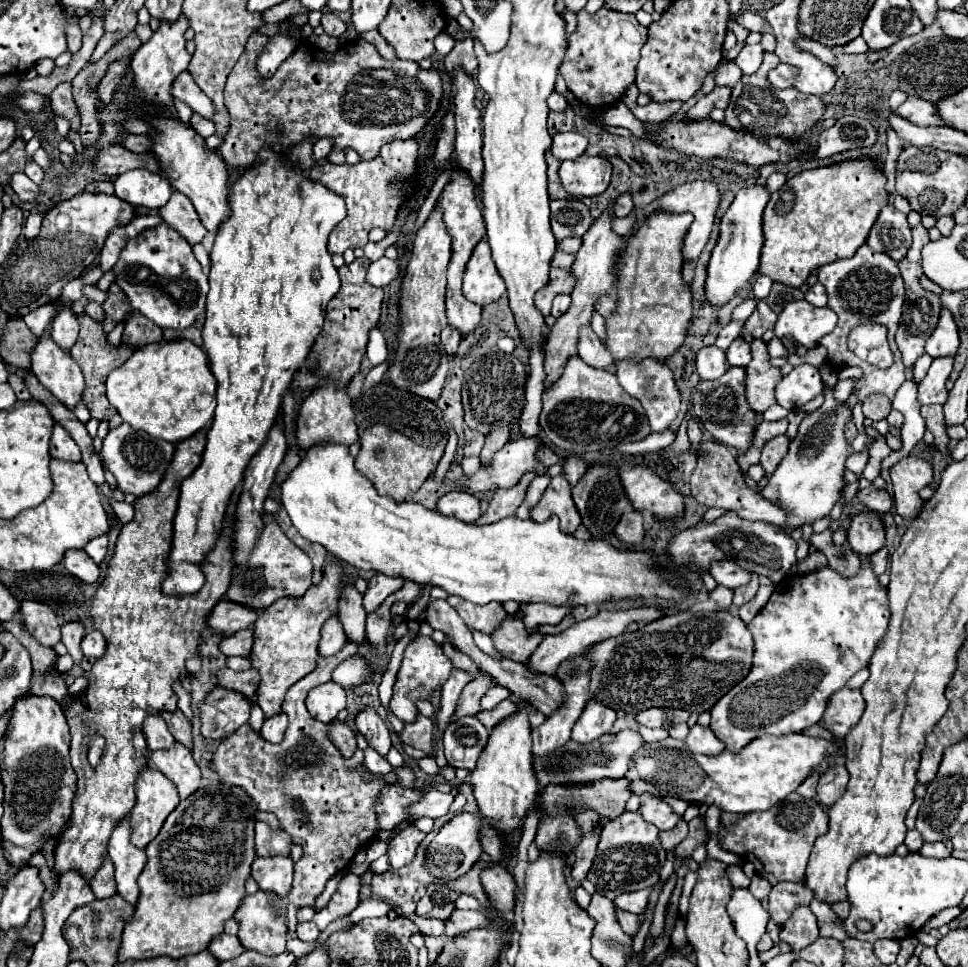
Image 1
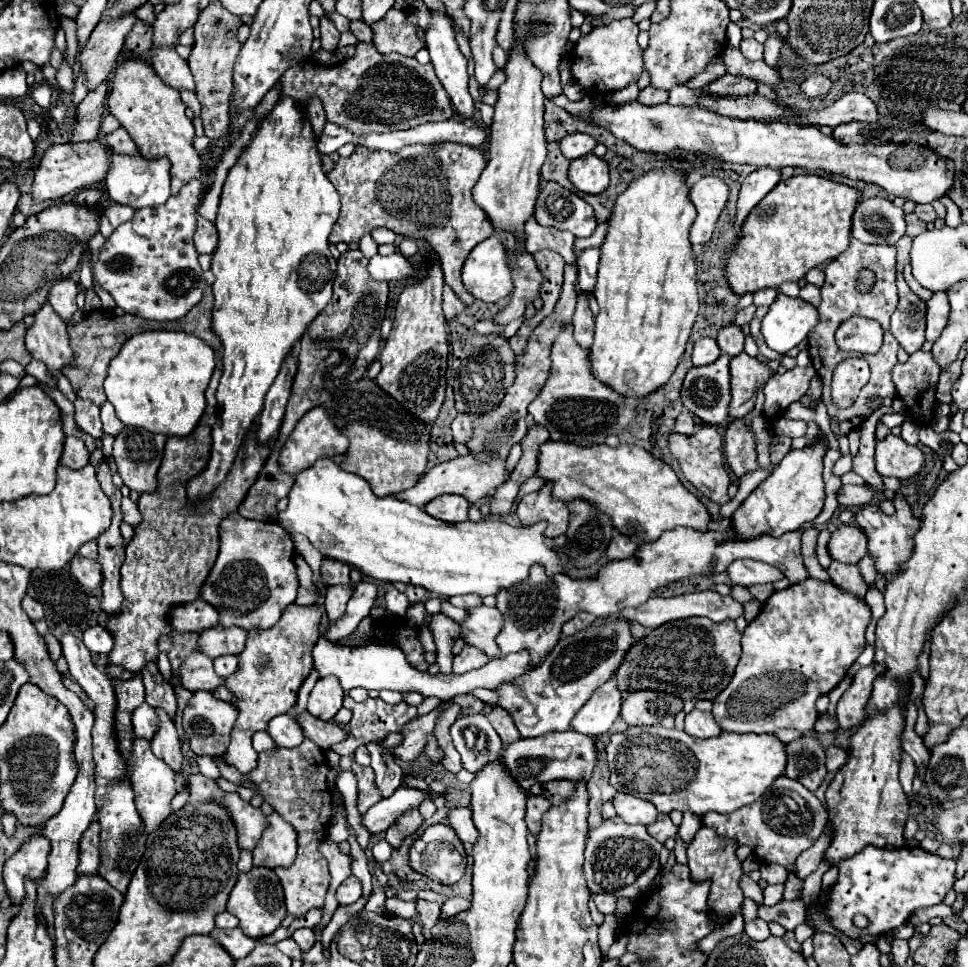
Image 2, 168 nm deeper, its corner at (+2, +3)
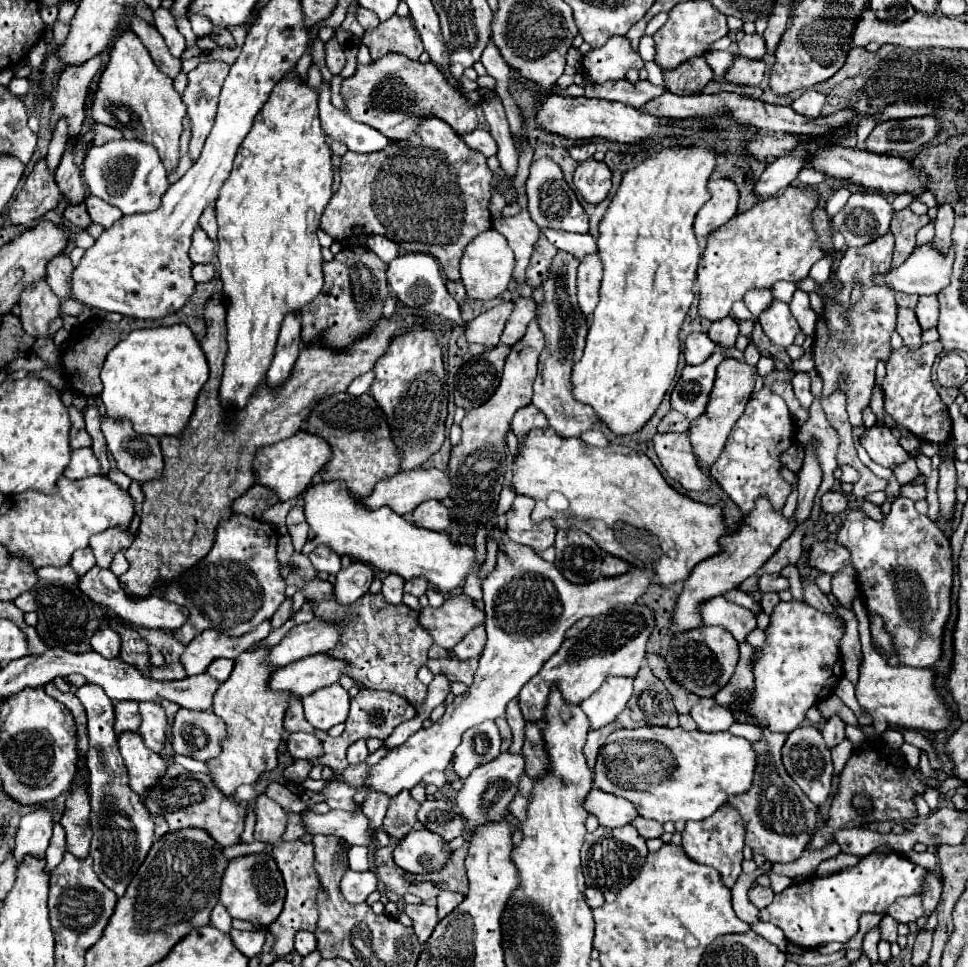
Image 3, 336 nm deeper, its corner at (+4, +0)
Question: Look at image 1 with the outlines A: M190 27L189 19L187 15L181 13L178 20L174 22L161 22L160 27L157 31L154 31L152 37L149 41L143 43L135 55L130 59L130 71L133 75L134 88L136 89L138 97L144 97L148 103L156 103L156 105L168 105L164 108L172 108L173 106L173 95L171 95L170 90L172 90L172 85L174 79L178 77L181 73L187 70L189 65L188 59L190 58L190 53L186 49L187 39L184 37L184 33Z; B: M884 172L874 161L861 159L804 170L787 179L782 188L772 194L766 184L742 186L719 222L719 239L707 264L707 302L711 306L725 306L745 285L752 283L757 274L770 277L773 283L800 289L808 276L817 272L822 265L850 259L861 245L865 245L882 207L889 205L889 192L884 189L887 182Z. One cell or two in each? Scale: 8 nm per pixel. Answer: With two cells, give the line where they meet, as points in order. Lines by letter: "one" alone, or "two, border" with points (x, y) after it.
A: one
B: two, border (771, 194), (761, 214), (763, 242), (757, 266), (758, 273)

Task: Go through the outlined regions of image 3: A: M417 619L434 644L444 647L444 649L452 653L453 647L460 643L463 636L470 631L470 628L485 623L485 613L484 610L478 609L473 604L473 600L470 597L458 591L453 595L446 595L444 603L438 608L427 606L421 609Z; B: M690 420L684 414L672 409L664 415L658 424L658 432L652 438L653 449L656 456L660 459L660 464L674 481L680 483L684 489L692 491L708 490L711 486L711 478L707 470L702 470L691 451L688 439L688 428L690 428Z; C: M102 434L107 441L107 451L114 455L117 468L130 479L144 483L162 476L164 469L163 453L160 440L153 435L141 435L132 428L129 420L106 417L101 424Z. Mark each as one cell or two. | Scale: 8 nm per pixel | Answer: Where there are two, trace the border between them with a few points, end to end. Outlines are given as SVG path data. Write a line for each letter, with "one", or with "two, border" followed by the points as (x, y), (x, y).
A: one
B: two, border (658, 432), (677, 431), (686, 433)
C: one

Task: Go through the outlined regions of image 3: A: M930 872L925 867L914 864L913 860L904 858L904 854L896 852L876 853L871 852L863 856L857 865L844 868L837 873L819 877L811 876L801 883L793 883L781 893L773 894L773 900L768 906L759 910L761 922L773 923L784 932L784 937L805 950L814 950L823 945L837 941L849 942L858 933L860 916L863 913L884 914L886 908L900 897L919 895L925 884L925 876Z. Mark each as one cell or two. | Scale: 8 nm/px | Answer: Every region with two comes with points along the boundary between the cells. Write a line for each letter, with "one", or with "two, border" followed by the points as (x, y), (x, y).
A: one

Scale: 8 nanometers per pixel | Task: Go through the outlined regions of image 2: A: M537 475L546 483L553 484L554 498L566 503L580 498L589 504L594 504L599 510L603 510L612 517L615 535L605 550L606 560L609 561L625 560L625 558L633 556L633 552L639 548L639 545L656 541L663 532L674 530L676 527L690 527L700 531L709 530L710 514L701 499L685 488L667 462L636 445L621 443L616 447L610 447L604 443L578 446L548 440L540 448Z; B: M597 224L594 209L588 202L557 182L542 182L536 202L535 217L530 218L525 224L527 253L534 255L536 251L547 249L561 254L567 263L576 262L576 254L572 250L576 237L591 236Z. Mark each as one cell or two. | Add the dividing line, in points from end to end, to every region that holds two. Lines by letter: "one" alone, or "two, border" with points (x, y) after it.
A: two, border (615, 531), (621, 531), (629, 535), (638, 545)
B: two, border (535, 217), (541, 225), (568, 230), (575, 237)

